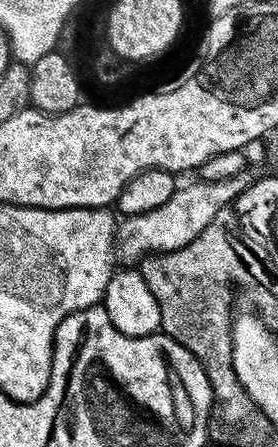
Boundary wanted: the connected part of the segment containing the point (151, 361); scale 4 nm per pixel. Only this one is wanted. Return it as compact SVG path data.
M105 307L89 308L83 312L72 314L60 326L60 330L54 339L54 379L50 381L50 391L42 397L45 404L64 404L62 410L64 414L68 414L68 422L72 422L74 426L68 428L114 428L110 424L96 424L96 422L110 422L106 416L106 420L96 420L96 416L86 414L92 412L92 408L84 408L92 406L94 398L92 396L84 396L78 394L80 388L84 386L84 380L90 380L94 372L100 372L102 366L108 366L110 370L114 370L114 374L118 376L118 368L122 372L120 382L128 388L128 392L134 396L134 402L138 404L164 404L168 408L174 408L176 400L172 400L172 388L182 388L184 384L177 380L178 376L184 376L186 372L186 380L188 380L188 354L190 351L182 344L178 344L169 335L159 334L157 336L149 336L148 338L128 338L124 334L120 334L120 330L116 330L116 326L112 322L112 318L107 314Z

